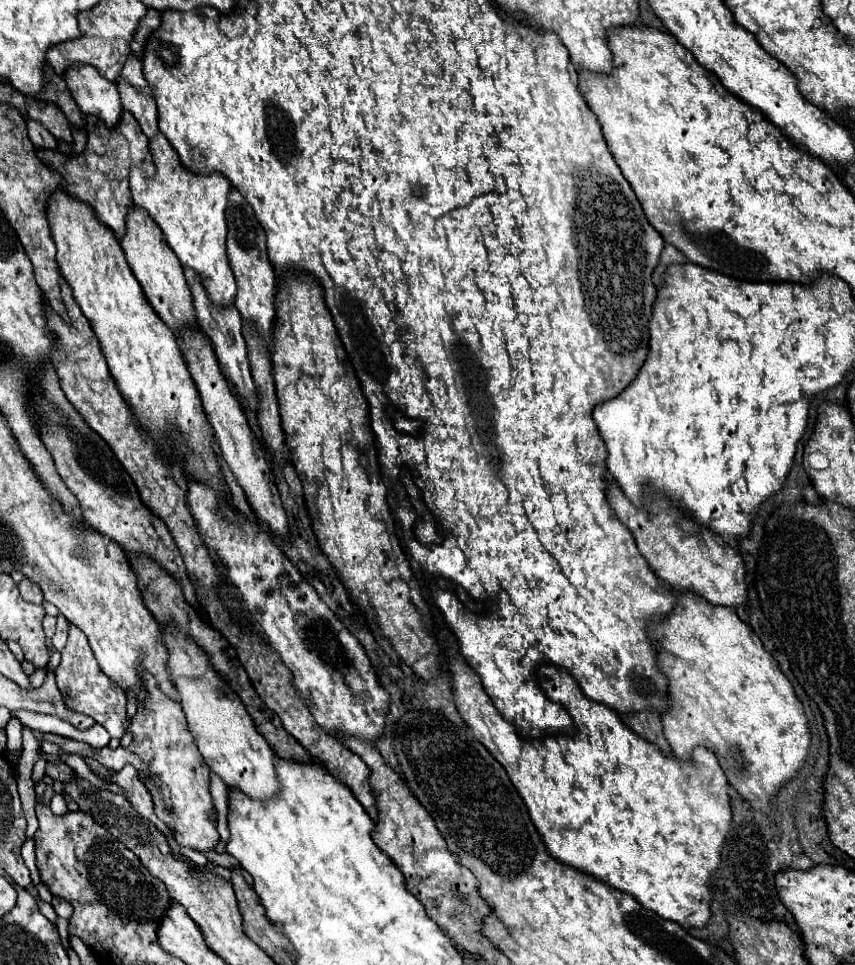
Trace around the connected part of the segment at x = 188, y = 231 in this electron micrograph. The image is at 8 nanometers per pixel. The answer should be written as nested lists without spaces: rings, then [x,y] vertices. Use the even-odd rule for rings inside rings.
[[[163,134],[149,140],[151,156],[157,166],[157,176],[153,180],[145,180],[141,170],[133,170],[129,176],[131,182],[131,198],[135,206],[147,210],[147,214],[157,222],[163,232],[165,242],[177,254],[179,262],[201,278],[201,284],[209,296],[209,300],[217,308],[229,308],[235,304],[237,284],[233,270],[227,260],[227,222],[225,222],[225,208],[229,202],[231,184],[221,174],[201,176],[193,174],[181,166],[177,152],[171,148]]]

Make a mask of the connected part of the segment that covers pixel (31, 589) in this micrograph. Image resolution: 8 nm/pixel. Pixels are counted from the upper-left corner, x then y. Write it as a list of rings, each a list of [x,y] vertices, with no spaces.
[[[27,578],[19,584],[19,590],[21,590],[21,596],[23,596],[27,602],[31,602],[31,604],[41,604],[41,602],[43,602],[43,592],[41,592],[41,588],[39,588],[37,584],[33,584],[31,580],[27,580]]]

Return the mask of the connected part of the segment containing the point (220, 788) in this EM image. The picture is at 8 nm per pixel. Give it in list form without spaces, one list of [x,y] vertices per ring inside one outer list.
[[[214,772],[210,774],[210,794],[213,800],[213,804],[217,811],[217,830],[220,835],[220,839],[225,843],[230,838],[228,829],[228,803],[227,803],[227,786],[223,783],[221,778]]]

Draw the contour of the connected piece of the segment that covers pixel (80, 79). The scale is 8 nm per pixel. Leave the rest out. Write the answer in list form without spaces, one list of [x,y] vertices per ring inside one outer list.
[[[73,68],[65,82],[83,114],[101,118],[109,128],[121,120],[123,106],[115,84],[109,84],[95,68]]]

